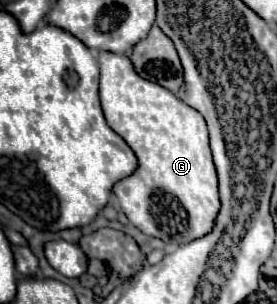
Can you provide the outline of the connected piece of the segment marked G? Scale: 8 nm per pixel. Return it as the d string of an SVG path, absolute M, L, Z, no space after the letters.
M101 51L99 65L101 65L101 107L105 119L109 127L119 137L123 137L123 141L135 151L139 159L137 171L113 187L113 193L119 199L123 213L139 231L161 239L169 247L185 245L187 241L205 237L215 227L215 217L219 213L219 181L209 149L209 133L203 115L193 107L185 105L179 97L175 97L161 85L141 79L133 71L133 65L125 55Z

